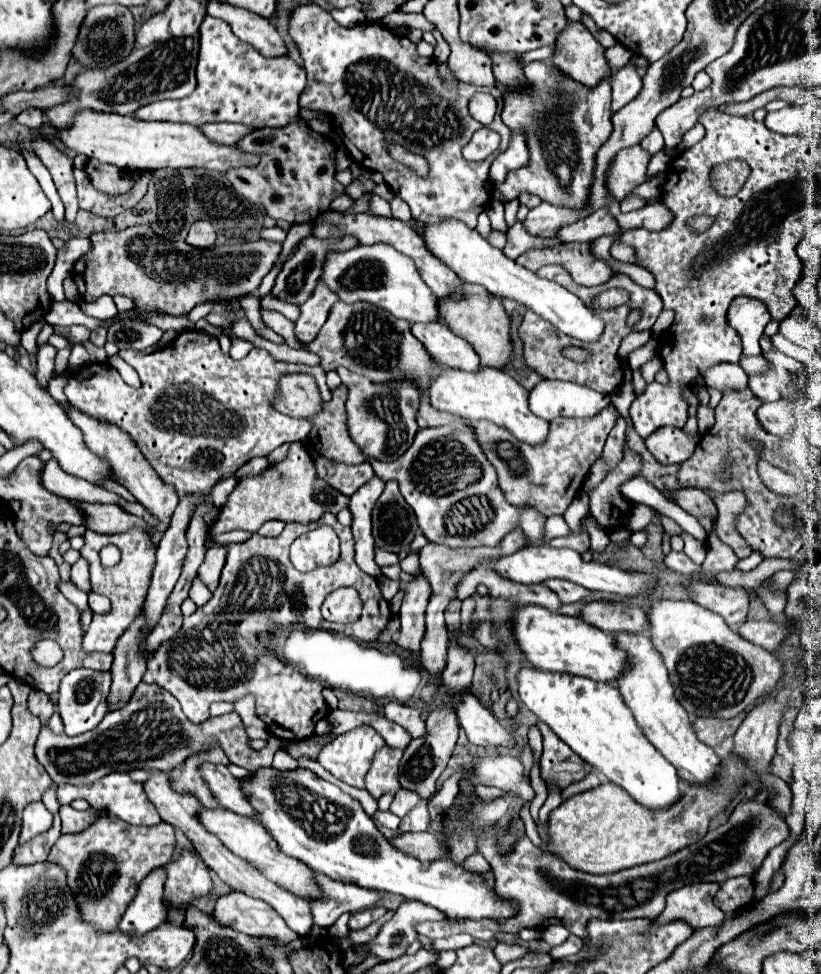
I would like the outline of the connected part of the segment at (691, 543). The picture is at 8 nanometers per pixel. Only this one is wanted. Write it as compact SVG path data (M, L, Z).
M681 532L681 538L683 538L683 542L685 542L683 552L691 558L691 562L701 564L701 562L703 562L703 558L705 558L705 544L703 544L703 542L699 542L697 538L693 538L693 536L691 536L691 534L687 534L687 532Z

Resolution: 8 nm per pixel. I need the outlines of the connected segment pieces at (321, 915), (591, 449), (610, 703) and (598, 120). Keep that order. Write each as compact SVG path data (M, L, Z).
M315 874L317 886L321 888L319 898L305 898L313 912L313 922L321 928L329 928L341 914L371 908L379 902L379 892L367 890L355 884L343 884L331 880L325 874Z
M609 404L597 416L585 420L559 416L557 420L549 422L549 436L535 446L517 440L505 428L499 428L491 422L473 422L471 426L477 432L477 440L485 456L497 468L499 484L505 498L517 506L533 504L539 508L541 514L553 516L565 514L567 506L581 490L581 478L585 478L589 466L601 456L607 434L618 416L620 415L613 404Z
M521 668L515 678L521 702L575 754L595 766L611 782L625 788L639 804L657 810L679 800L681 780L677 782L677 770L643 736L617 686L601 684L585 676L541 672L535 668Z
M537 60L525 64L525 76L529 76L529 84L533 84L533 92L527 92L525 96L509 96L509 92L503 90L505 108L501 118L509 130L525 128L529 164L509 172L499 190L505 200L513 200L521 192L529 192L553 204L581 208L593 180L595 152L613 130L609 80L601 80L601 84L585 88L583 84L575 84L575 80L557 66Z

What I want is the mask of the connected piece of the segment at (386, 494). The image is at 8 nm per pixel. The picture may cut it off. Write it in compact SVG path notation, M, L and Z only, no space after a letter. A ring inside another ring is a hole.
M386 482L379 498L379 512L375 510L375 524L379 520L379 546L387 552L401 552L409 548L417 534L417 520L411 506L401 496L397 482Z

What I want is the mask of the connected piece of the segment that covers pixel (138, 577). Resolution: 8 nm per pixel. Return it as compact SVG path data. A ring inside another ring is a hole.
M132 528L123 534L97 534L93 530L85 532L85 544L79 552L89 562L93 592L107 596L111 600L111 612L109 614L93 616L93 622L91 622L91 626L83 638L83 646L87 648L87 652L95 652L95 650L113 652L117 640L127 630L131 620L135 620L141 614L143 598L147 596L147 588L149 588L156 564L156 551L157 547L153 545L150 537L141 528ZM105 544L115 544L123 552L121 562L115 564L113 568L103 568L99 562L99 550Z

